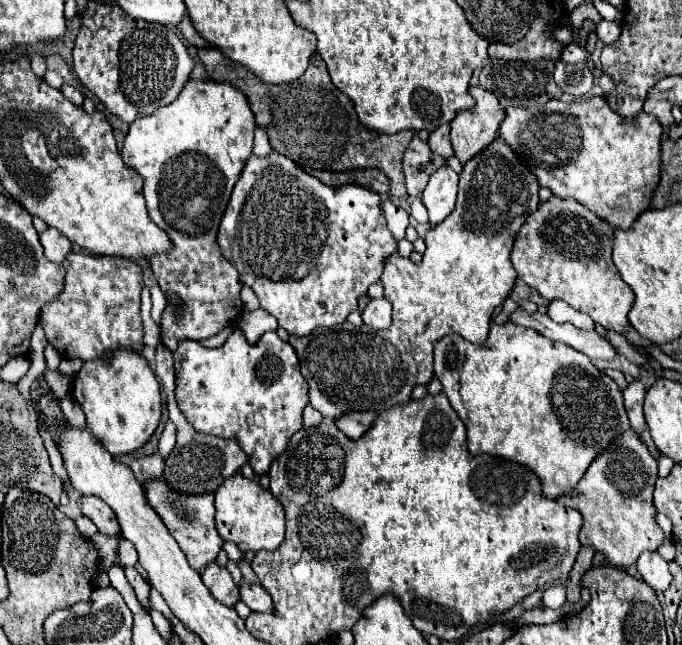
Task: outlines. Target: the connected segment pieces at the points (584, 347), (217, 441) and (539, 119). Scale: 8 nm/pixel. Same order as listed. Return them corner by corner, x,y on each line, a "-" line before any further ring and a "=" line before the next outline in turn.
518,308
512,316
510,322
534,328
542,336
554,340
554,342
564,342
578,352
584,352
590,360
614,360
618,358
618,350
602,336
596,334
596,330
580,330
574,324
558,324
548,318
548,314
526,314
522,308
=
174,396
166,398
166,406
170,412
170,420
178,428
178,440
174,450
170,452
164,468
164,480
174,488
176,492
186,492
186,494
206,494
206,492
216,492
222,480
234,476
240,472
244,464
248,464
248,456
242,452
238,440
234,438
214,438
208,434
198,434
192,430
192,426
182,418
=
592,96
586,102
564,104
550,100
542,108
506,108
506,118
500,124
498,138
502,138
522,160
534,170
538,184
550,188
558,198
574,198
590,208
612,228
628,230
634,220
650,208
650,196
660,180
660,136
662,126
650,114
640,114
636,120
626,120
612,112
604,96

